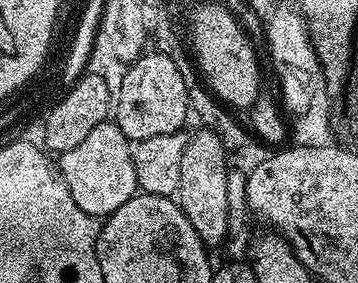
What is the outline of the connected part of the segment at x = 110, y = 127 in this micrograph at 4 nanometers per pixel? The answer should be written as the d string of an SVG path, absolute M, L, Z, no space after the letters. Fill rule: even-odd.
M110 119L95 127L72 151L61 154L56 168L76 199L76 207L96 219L109 217L139 192L132 142Z

